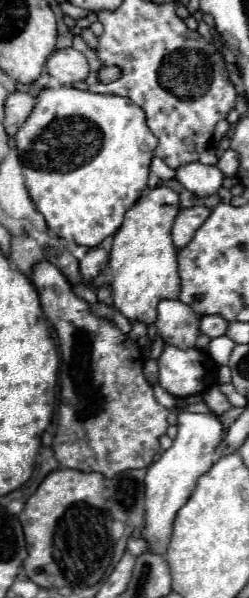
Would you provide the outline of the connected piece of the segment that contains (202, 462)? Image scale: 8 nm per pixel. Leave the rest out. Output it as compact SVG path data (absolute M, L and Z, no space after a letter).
M184 410L177 416L177 435L172 447L164 451L160 459L148 467L148 473L144 479L146 527L142 531L142 537L146 539L150 551L154 553L166 551L166 541L170 539L174 517L178 509L188 501L198 477L202 477L214 465L214 451L222 441L222 435L224 435L224 427L222 427L220 415L216 415L214 411L187 413Z

